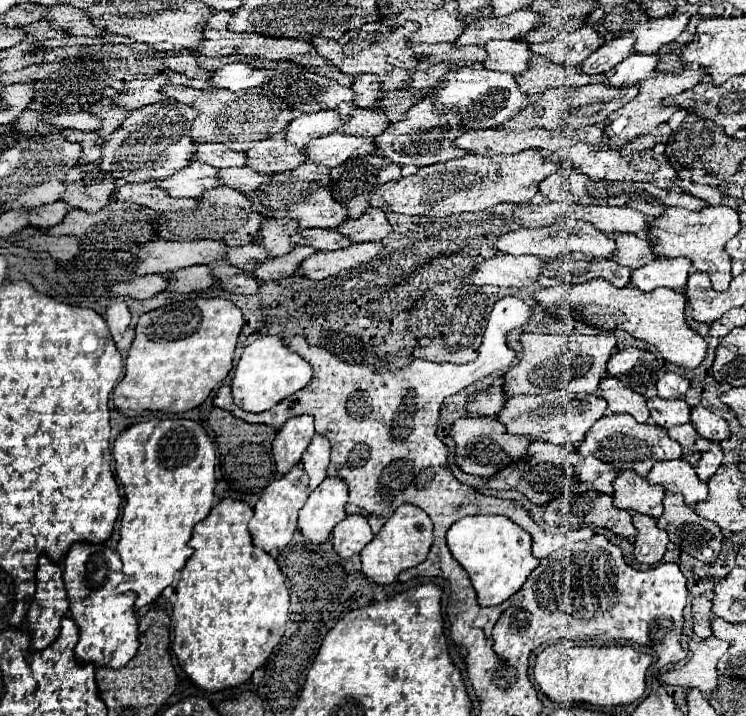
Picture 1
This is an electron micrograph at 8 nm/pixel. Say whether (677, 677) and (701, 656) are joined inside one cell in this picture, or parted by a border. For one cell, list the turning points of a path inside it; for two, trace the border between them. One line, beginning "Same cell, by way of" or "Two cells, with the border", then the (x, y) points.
Same cell, by way of (693, 673)

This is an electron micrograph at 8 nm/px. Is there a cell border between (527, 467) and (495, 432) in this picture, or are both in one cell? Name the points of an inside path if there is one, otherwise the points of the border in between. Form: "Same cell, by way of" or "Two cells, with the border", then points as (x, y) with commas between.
Two cells, with the border (488, 479), (495, 476), (497, 471), (525, 458), (528, 453), (528, 446), (532, 440)

